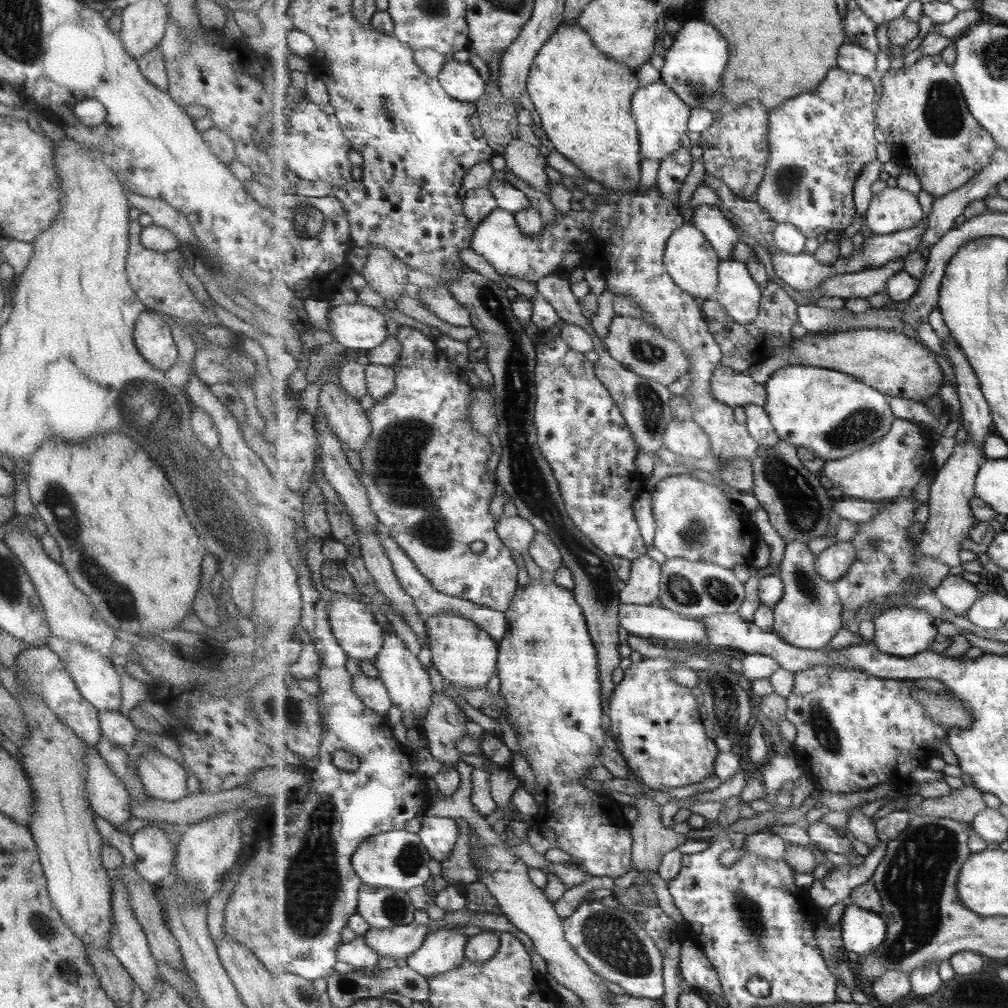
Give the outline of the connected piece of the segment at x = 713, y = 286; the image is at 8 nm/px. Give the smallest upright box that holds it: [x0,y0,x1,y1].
[664,223,722,302]

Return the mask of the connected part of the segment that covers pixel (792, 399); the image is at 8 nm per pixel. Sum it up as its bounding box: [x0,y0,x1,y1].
[764,365,896,462]

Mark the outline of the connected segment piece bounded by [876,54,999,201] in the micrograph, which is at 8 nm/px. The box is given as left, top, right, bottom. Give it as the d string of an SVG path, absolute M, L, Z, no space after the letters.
M939 54L923 55L912 66L903 66L895 72L893 68L888 69L880 83L882 95L876 106L878 128L885 134L890 132L898 149L897 161L915 172L921 181L922 190L929 192L934 201L963 188L991 164L998 143L994 135L971 114L962 86L955 79L954 68L946 65Z

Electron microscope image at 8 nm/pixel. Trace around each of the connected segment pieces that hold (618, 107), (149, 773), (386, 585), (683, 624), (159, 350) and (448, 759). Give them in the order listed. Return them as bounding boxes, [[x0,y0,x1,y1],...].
[[528,22,643,194],[136,750,188,802],[316,409,427,645],[620,604,706,643],[133,309,178,371],[422,693,469,766]]

